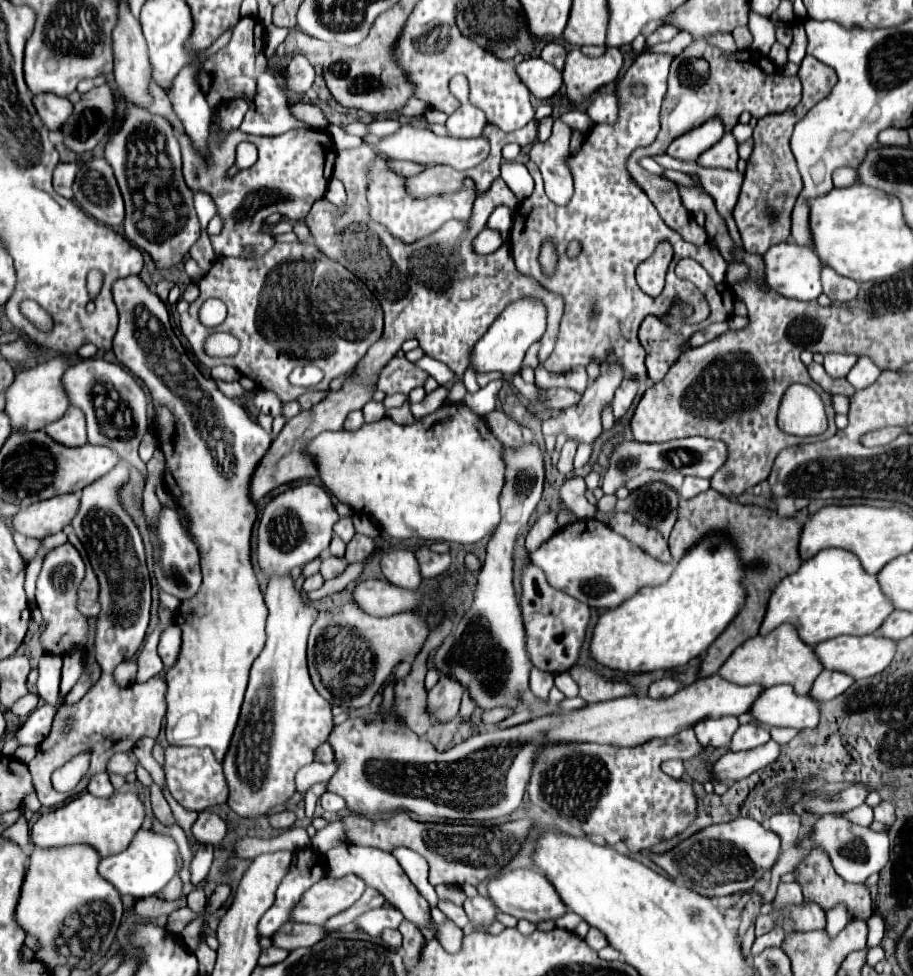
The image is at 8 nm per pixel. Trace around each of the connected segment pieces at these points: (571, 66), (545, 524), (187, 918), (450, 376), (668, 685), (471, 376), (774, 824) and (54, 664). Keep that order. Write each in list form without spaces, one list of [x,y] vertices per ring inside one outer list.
[[[607,47],[606,52],[598,58],[585,56],[580,49],[571,49],[571,53],[565,59],[565,69],[563,69],[563,85],[565,85],[565,95],[573,107],[585,103],[597,89],[617,81],[624,64],[624,55],[619,48]]]
[[[547,511],[543,515],[539,515],[539,519],[535,521],[535,525],[531,527],[531,531],[527,533],[527,551],[533,553],[541,543],[545,543],[555,531],[557,531],[557,515],[555,511]]]
[[[187,906],[172,912],[167,920],[166,929],[179,934],[193,919],[197,917]]]
[[[423,357],[421,361],[417,361],[415,363],[417,367],[421,367],[423,371],[427,371],[439,386],[445,386],[447,383],[451,383],[453,379],[455,379],[455,373],[447,367],[447,365],[443,365],[443,363],[439,363],[439,361],[435,361],[435,359],[431,359],[431,357]]]
[[[665,677],[665,679],[661,679],[661,681],[651,683],[651,687],[649,687],[649,697],[651,697],[651,699],[665,699],[665,697],[673,695],[677,689],[679,689],[679,683],[677,683],[675,679],[671,679],[671,677]]]
[[[469,365],[469,367],[467,367],[467,371],[463,373],[463,385],[465,385],[465,389],[467,389],[469,393],[479,391],[479,385],[477,385],[477,381],[475,381],[475,375],[477,375],[475,365]]]
[[[775,813],[769,817],[769,829],[779,835],[783,847],[789,847],[799,837],[799,817],[795,813]]]
[[[45,653],[39,659],[39,681],[37,681],[37,693],[43,701],[51,703],[55,697],[59,697],[59,679],[61,679],[61,657],[53,653]]]

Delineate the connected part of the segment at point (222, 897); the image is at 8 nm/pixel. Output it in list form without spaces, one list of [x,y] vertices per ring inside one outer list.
[[[223,883],[223,885],[219,885],[219,887],[215,889],[215,893],[211,895],[211,905],[207,907],[207,911],[211,911],[211,913],[213,913],[213,911],[217,911],[217,909],[227,901],[229,893],[231,893],[231,887],[229,887],[229,885],[225,885],[225,883]]]

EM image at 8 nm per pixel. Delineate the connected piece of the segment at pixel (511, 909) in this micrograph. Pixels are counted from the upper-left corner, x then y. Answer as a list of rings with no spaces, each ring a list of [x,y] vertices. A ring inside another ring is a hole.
[[[515,869],[509,873],[501,873],[499,877],[493,877],[487,887],[489,887],[489,897],[497,905],[497,909],[513,915],[517,919],[527,919],[531,923],[539,923],[539,921],[559,919],[567,913],[567,907],[561,901],[559,893],[555,891],[549,877],[535,869]]]

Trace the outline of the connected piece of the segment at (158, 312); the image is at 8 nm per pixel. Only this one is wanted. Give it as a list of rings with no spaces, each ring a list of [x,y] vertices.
[[[139,275],[119,279],[113,285],[113,299],[119,309],[119,331],[113,339],[113,353],[117,361],[139,377],[151,393],[155,411],[153,425],[159,431],[159,449],[165,455],[163,483],[187,515],[187,527],[201,557],[201,587],[191,599],[181,601],[175,613],[175,625],[181,629],[181,651],[177,663],[165,675],[165,733],[171,745],[211,747],[217,761],[223,761],[239,719],[251,663],[265,645],[267,609],[251,565],[251,531],[257,519],[257,507],[249,499],[249,483],[271,445],[271,435],[255,423],[237,401],[223,395],[213,379],[203,377],[203,373],[193,365],[181,341],[173,333],[165,303]]]

